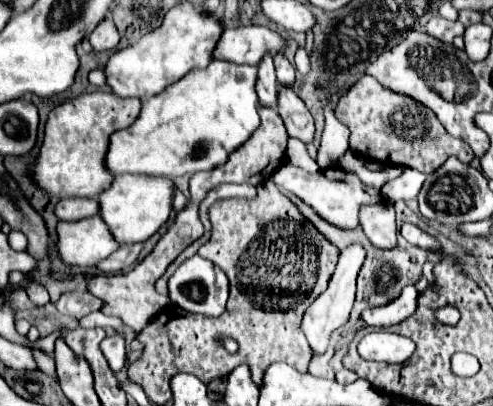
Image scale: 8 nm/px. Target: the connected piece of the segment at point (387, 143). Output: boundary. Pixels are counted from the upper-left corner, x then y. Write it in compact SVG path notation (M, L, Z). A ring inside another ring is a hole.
M363 75L347 93L341 95L335 107L335 117L351 131L349 147L369 161L433 173L451 155L459 157L463 163L471 163L475 157L473 149L463 139L455 139L443 129L431 109L407 95L381 87L381 83L371 75Z

